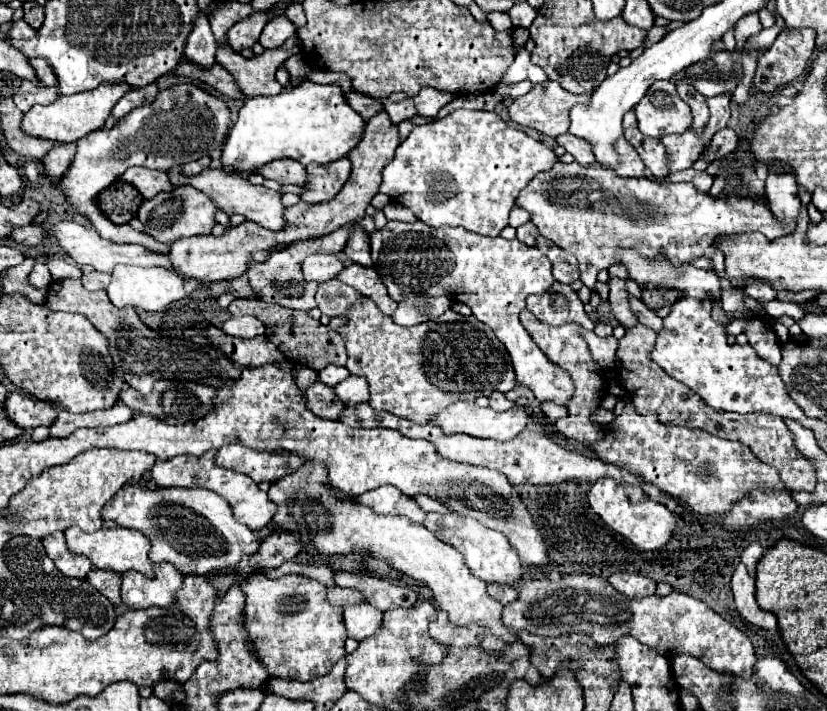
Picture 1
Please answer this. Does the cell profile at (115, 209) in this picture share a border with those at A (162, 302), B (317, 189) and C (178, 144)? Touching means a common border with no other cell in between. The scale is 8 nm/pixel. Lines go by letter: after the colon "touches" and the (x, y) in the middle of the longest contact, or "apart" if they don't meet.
A: apart
B: apart
C: touches (102, 212)

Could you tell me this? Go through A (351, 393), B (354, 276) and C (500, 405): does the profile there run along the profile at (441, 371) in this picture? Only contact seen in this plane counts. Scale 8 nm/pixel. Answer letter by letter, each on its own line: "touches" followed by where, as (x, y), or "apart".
A: touches (366, 381)
B: touches (377, 306)
C: touches (496, 391)

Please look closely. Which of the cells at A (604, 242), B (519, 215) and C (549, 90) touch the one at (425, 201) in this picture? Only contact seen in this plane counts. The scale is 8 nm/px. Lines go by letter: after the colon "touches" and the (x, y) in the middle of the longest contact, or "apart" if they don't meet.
A: touches (532, 179)
B: touches (509, 214)
C: touches (515, 125)

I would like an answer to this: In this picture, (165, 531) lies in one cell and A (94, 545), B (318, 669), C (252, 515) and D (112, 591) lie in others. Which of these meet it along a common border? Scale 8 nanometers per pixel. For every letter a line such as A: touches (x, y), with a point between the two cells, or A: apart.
A: touches (144, 535)
B: touches (221, 572)
C: touches (216, 493)
D: apart

